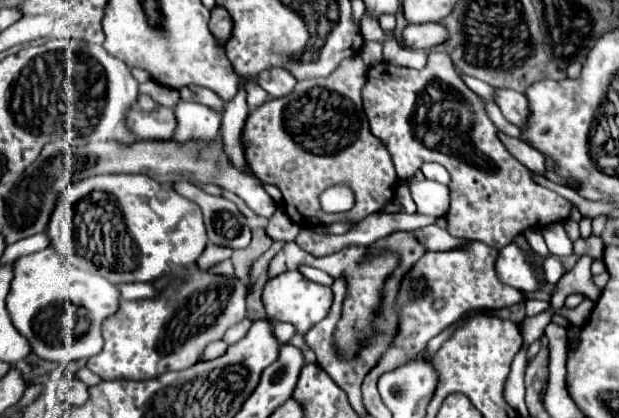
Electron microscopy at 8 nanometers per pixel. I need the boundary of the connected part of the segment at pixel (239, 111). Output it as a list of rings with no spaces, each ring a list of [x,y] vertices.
[[[241,79],[239,93],[229,103],[225,103],[223,123],[221,123],[221,137],[223,137],[223,143],[225,143],[225,151],[227,151],[229,159],[235,165],[239,165],[241,169],[245,167],[245,157],[243,157],[243,149],[239,147],[239,135],[243,131],[247,117],[249,117],[247,93],[245,93],[245,81]]]

